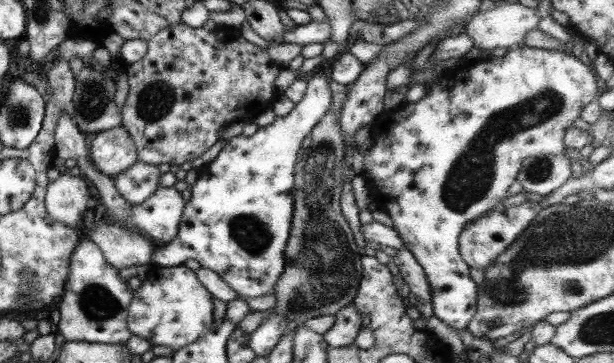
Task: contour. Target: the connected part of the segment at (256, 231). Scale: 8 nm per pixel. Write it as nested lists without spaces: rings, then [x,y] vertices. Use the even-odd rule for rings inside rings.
[[[314,75],[307,81],[307,86],[302,96],[302,99],[294,104],[291,111],[283,117],[274,116],[273,121],[265,126],[260,126],[257,130],[250,135],[250,137],[244,137],[239,134],[231,137],[224,145],[216,157],[214,157],[206,165],[200,167],[197,170],[197,178],[189,188],[190,198],[185,202],[180,223],[178,223],[176,237],[166,244],[155,244],[152,256],[150,257],[150,266],[159,269],[177,269],[182,268],[184,262],[187,259],[194,259],[198,262],[200,267],[210,269],[210,271],[216,273],[222,281],[224,281],[232,291],[234,291],[239,297],[242,298],[255,298],[263,295],[274,294],[274,285],[278,281],[278,277],[281,276],[284,267],[286,267],[286,261],[284,261],[284,249],[285,241],[288,239],[291,215],[293,210],[293,173],[295,168],[296,155],[298,155],[298,149],[300,149],[300,142],[311,129],[320,121],[321,117],[329,110],[330,107],[330,90],[328,89],[328,83],[323,76]]]

